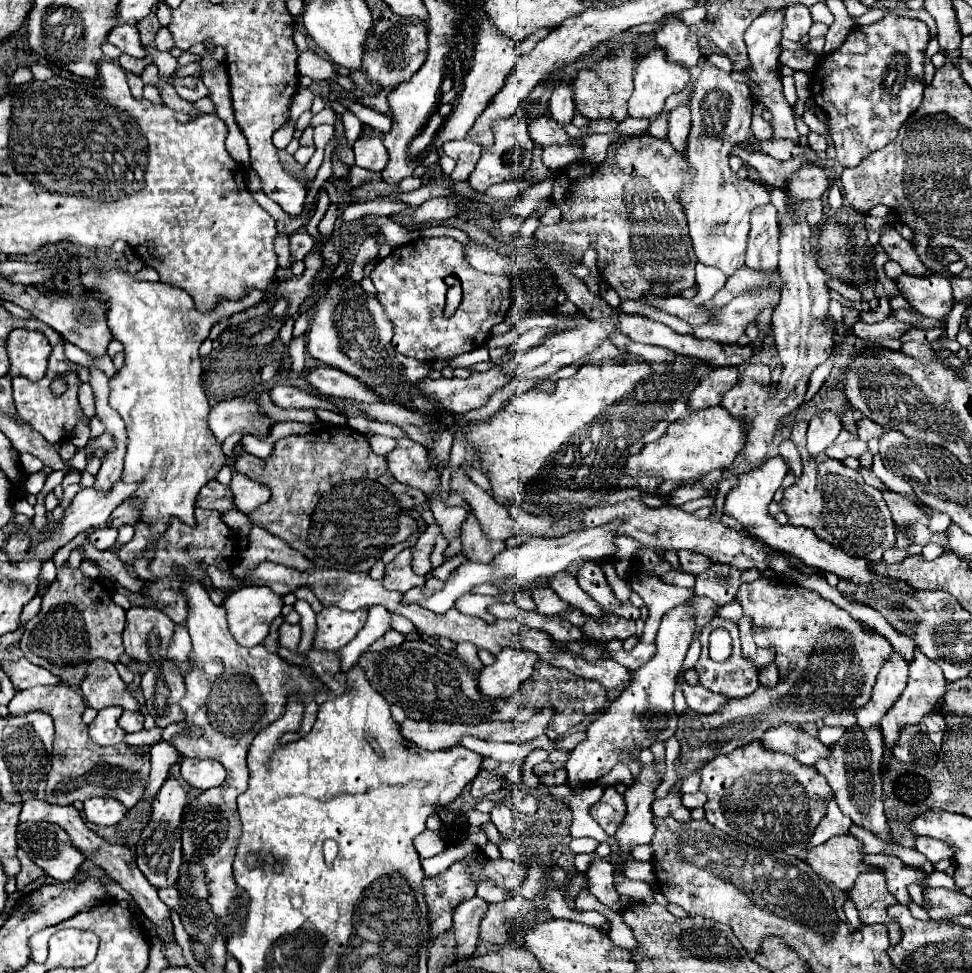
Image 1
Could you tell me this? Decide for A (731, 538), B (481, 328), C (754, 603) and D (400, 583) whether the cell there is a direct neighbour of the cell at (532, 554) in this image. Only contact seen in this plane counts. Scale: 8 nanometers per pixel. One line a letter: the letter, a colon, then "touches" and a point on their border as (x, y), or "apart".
A: touches (603, 524)
B: apart
C: apart
D: touches (413, 588)

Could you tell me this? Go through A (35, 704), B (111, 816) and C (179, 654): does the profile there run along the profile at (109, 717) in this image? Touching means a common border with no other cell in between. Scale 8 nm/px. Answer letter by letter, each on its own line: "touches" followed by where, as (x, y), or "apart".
A: touches (103, 745)
B: apart
C: apart

